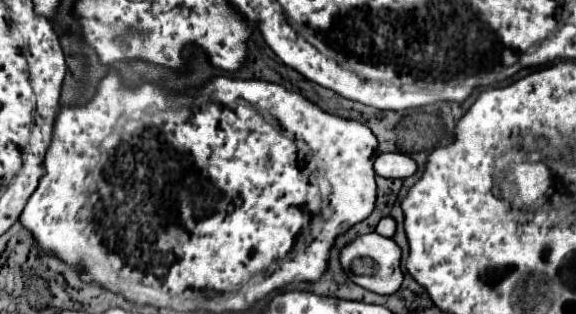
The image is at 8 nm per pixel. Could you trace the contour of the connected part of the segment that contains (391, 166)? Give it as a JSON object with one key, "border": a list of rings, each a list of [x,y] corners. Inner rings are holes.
{"border":[[[380,153],[374,161],[374,173],[386,179],[406,179],[416,173],[416,163],[406,153]]]}

